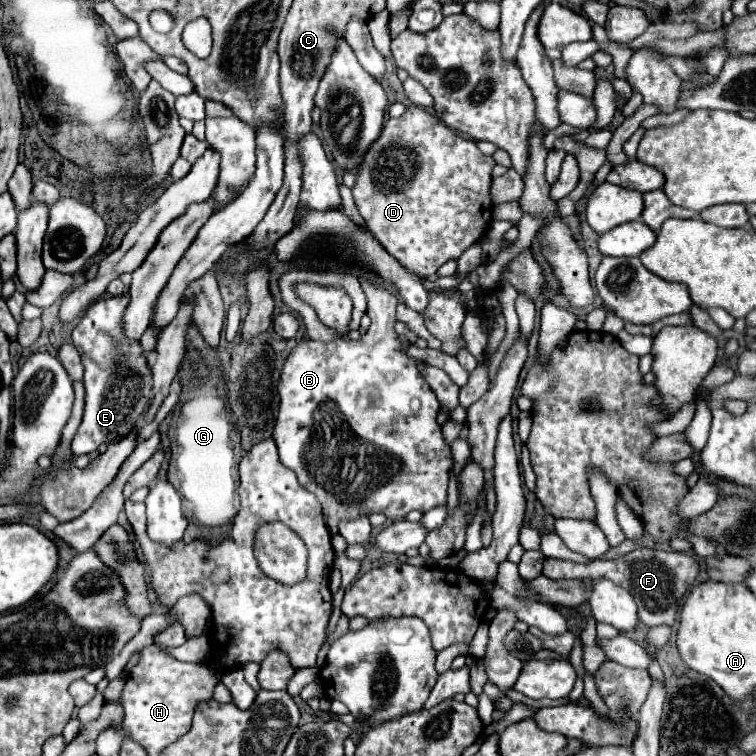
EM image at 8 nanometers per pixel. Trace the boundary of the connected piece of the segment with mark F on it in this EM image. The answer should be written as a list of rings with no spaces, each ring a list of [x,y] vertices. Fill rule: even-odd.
[[[640,549],[620,555],[616,559],[592,561],[590,565],[580,565],[562,559],[546,559],[542,575],[550,579],[580,579],[580,577],[590,577],[592,581],[608,579],[624,587],[634,597],[640,621],[648,627],[656,627],[656,625],[674,625],[676,613],[690,587],[696,583],[698,571],[700,571],[698,561],[692,555],[678,551],[662,551],[662,549]]]

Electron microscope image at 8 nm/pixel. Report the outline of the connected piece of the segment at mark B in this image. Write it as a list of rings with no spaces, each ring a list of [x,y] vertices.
[[[360,279],[362,291],[366,293],[366,301],[368,301],[368,309],[366,315],[372,317],[372,325],[368,329],[368,333],[360,339],[360,341],[330,341],[330,343],[322,343],[322,341],[302,341],[298,343],[284,369],[282,369],[282,379],[278,385],[278,393],[280,393],[280,413],[278,413],[278,421],[274,427],[274,441],[278,445],[278,453],[280,453],[280,461],[282,465],[286,465],[288,469],[292,469],[298,477],[298,483],[316,495],[316,499],[322,505],[322,517],[324,523],[330,531],[330,535],[338,535],[338,525],[340,521],[350,521],[350,519],[358,519],[364,515],[372,515],[372,513],[384,513],[388,519],[398,521],[404,519],[412,509],[418,509],[422,513],[426,513],[428,509],[446,503],[446,487],[448,487],[448,479],[450,479],[450,469],[452,469],[452,455],[450,455],[450,447],[444,443],[440,425],[436,421],[438,417],[438,401],[434,397],[434,391],[430,389],[430,385],[426,385],[424,377],[418,373],[416,369],[416,359],[410,359],[406,355],[400,353],[400,349],[404,345],[398,343],[396,333],[394,333],[394,311],[396,311],[396,295],[384,285],[384,283],[374,283],[370,279]]]

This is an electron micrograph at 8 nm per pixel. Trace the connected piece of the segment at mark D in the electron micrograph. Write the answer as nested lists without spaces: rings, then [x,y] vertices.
[[[408,105],[402,117],[390,119],[384,125],[382,137],[370,147],[370,153],[366,153],[366,165],[358,171],[352,195],[366,225],[386,251],[406,269],[420,277],[428,277],[448,259],[458,259],[464,249],[488,231],[492,221],[490,183],[494,165],[494,159],[484,155],[474,141],[460,137],[422,107]]]

